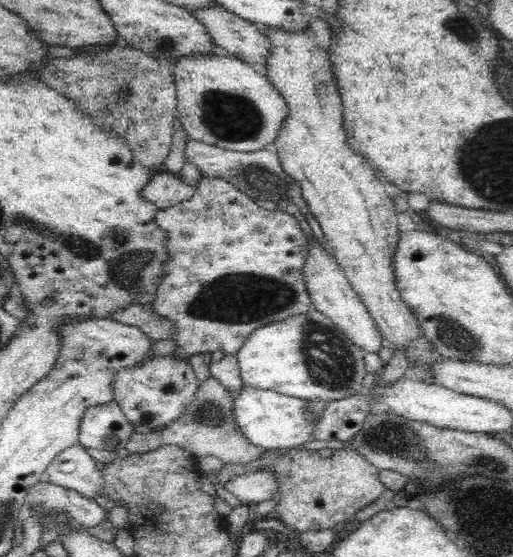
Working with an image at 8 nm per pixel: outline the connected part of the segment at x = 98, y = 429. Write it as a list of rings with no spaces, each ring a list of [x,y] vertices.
[[[109,401],[104,405],[88,408],[80,420],[79,443],[86,448],[107,449],[123,453],[125,445],[134,433],[134,426],[128,421],[116,401]]]

